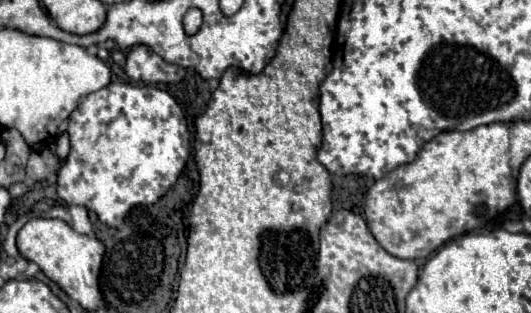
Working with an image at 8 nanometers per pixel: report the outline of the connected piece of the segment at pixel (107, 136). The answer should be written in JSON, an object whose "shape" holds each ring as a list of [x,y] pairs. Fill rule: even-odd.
{"shape":[[[113,82],[89,96],[85,96],[79,108],[69,116],[69,142],[71,152],[67,164],[57,174],[57,196],[65,204],[85,206],[93,210],[107,226],[121,228],[123,218],[135,206],[155,204],[177,182],[192,152],[185,114],[177,100],[149,84],[121,84]]]}

